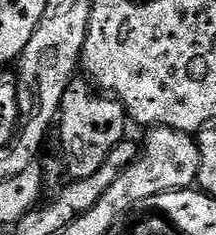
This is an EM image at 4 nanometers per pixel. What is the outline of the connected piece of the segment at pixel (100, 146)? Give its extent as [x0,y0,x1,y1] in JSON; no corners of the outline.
[57,79,129,181]

